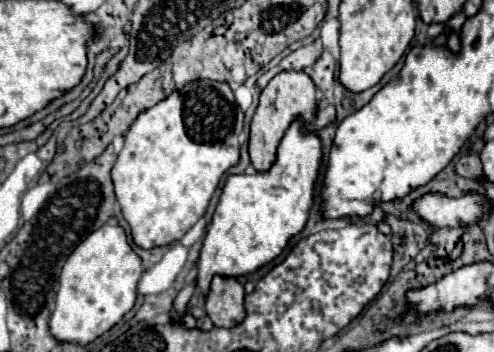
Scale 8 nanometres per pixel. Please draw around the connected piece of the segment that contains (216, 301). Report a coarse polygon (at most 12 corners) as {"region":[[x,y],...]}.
{"region":[[213,276],[205,312],[233,328],[245,316],[237,278]]}

